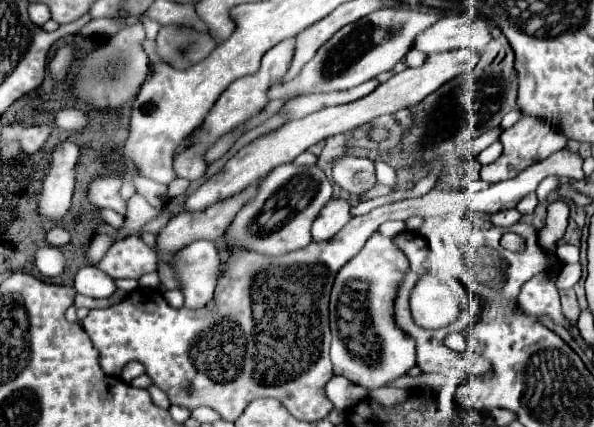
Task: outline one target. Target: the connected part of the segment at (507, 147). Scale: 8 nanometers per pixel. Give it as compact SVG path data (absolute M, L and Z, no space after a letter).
M522 117L516 125L512 125L506 131L502 131L500 143L504 147L502 155L494 163L490 163L490 165L486 165L486 167L480 169L480 179L482 181L500 183L500 181L516 177L520 171L528 169L532 163L544 161L544 157L550 157L552 153L564 149L566 137L562 133L558 133L556 129L552 129L548 123L542 123L538 119L532 119L532 117Z

